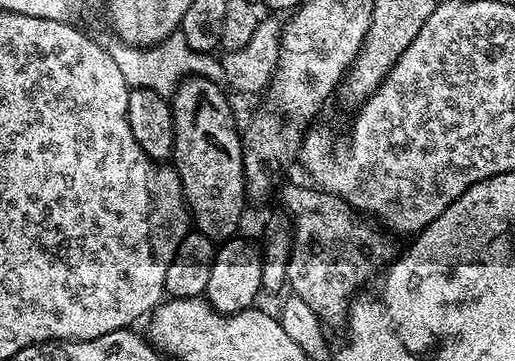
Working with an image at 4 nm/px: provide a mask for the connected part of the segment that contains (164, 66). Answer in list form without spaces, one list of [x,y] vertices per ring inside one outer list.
[[[178,32],[162,40],[159,46],[128,46],[119,40],[113,43],[113,46],[107,47],[107,52],[114,56],[114,64],[122,68],[122,76],[126,76],[126,84],[130,88],[150,88],[154,92],[168,96],[189,76],[209,78],[210,81],[219,84],[224,82],[223,61],[212,54],[195,54],[186,44],[186,36]]]

